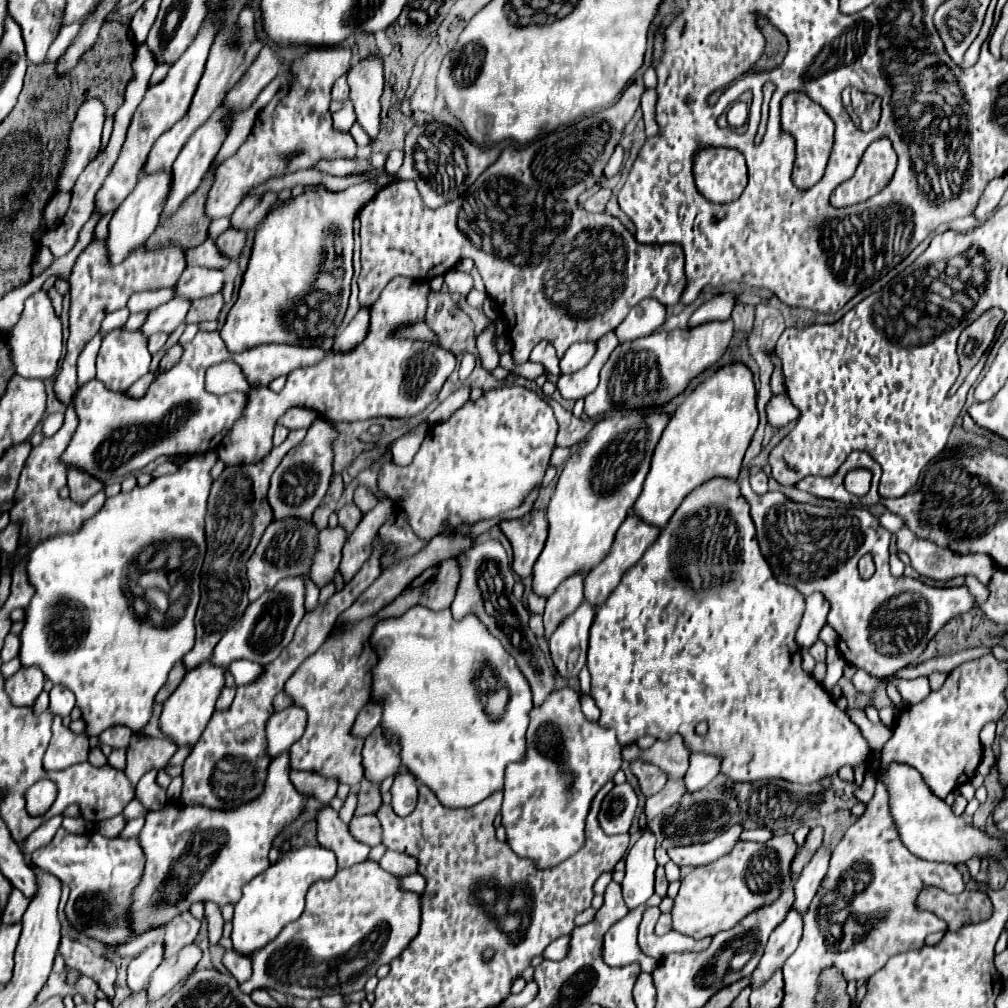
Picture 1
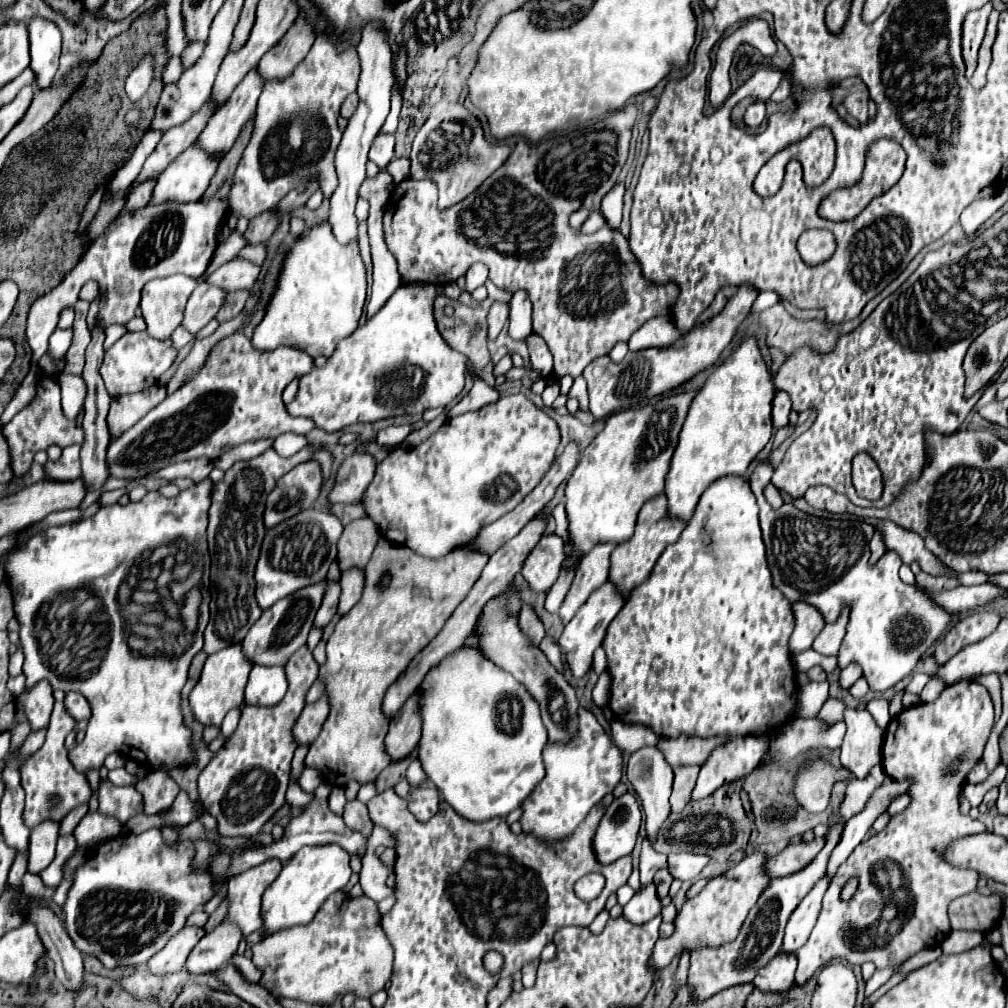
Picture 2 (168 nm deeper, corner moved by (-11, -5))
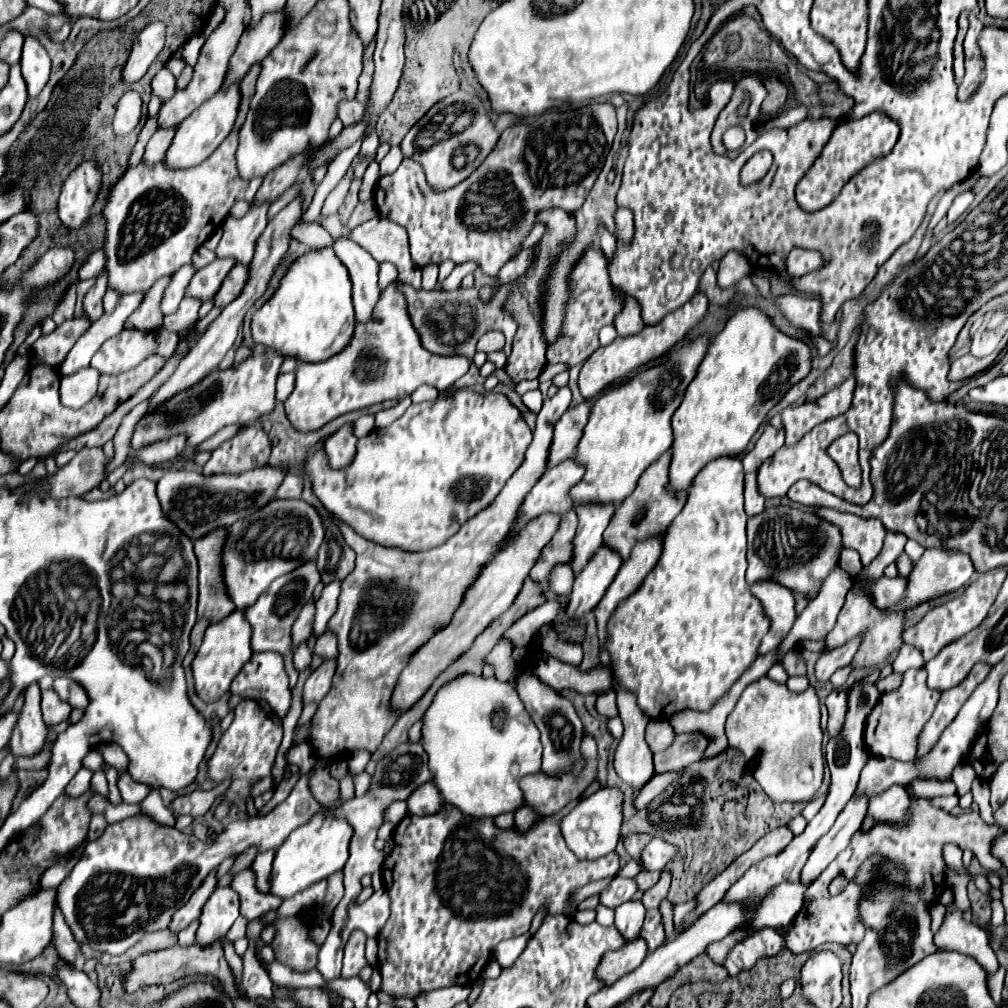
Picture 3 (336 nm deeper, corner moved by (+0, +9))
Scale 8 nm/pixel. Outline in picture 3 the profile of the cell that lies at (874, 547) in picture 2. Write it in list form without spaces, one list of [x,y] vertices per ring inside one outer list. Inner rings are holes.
[[[846,548],[841,552],[839,566],[847,572],[850,571],[848,573],[851,576],[857,575],[863,567],[858,552]]]

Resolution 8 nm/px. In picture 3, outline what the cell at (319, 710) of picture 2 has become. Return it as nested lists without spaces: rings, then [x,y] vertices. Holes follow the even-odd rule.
[[[336,659],[324,661],[304,685],[304,703],[320,703],[322,697],[330,691],[332,675],[336,671]]]

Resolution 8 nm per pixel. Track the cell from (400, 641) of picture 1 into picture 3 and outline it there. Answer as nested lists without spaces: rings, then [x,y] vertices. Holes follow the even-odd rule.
[[[470,673],[448,681],[436,693],[422,717],[420,743],[428,753],[432,781],[444,801],[470,817],[496,817],[504,811],[516,811],[524,803],[518,783],[524,775],[536,773],[542,759],[540,731],[532,725],[516,689],[496,677],[472,677]],[[500,709],[502,723],[494,723],[494,713]]]

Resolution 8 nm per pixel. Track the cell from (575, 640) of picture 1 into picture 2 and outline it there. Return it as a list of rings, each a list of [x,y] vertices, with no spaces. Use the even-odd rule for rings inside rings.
[[[607,581],[583,603],[583,607],[577,611],[577,615],[565,625],[565,631],[559,639],[559,645],[561,645],[561,649],[567,657],[567,663],[577,679],[589,671],[589,667],[593,663],[593,653],[603,643],[605,631],[607,631],[609,623],[615,619],[615,615],[619,613],[619,609],[623,607],[623,603],[625,603],[623,595],[615,589],[615,585],[611,581]]]

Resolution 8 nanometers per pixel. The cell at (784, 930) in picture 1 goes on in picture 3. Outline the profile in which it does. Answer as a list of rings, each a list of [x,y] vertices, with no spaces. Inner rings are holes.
[[[866,799],[848,801],[844,811],[838,815],[834,827],[812,849],[808,861],[802,869],[800,881],[804,881],[804,887],[812,885],[812,881],[818,879],[818,875],[826,869],[826,865],[830,865],[830,861],[848,847],[852,835],[860,829],[860,821],[864,821],[864,817],[866,817],[866,807],[868,807]]]

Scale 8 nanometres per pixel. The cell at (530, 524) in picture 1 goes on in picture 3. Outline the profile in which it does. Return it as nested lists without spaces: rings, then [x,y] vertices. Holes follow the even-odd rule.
[[[570,509],[566,515],[562,515],[562,523],[552,537],[552,541],[542,549],[540,559],[530,571],[532,581],[546,581],[550,575],[550,569],[556,563],[568,563],[572,557],[572,539],[576,533],[576,511]]]

